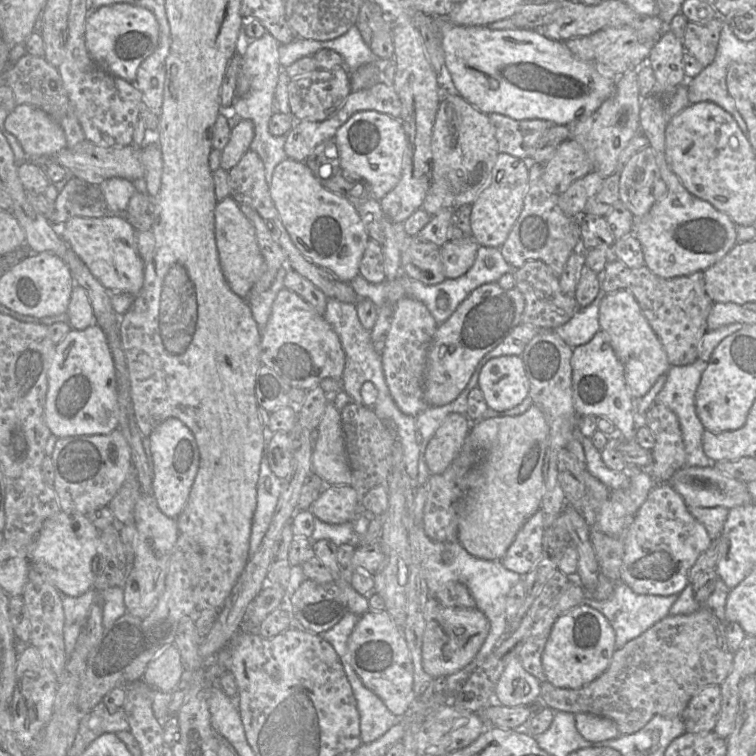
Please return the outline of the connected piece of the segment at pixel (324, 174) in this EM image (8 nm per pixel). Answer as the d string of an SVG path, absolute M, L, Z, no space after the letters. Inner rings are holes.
M334 140L318 145L313 154L304 162L321 183L337 176L343 176L339 151Z

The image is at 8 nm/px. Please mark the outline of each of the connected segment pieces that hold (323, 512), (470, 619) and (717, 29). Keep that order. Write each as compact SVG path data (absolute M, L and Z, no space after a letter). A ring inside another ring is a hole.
M326 485L310 511L328 524L343 524L361 514L362 507L357 492L351 485Z
M435 595L425 607L425 630L422 640L422 665L433 678L457 673L470 664L489 633L489 621L476 608L447 607Z
M719 15L705 24L689 21L682 39L685 52L706 67L715 57L722 28L723 18Z

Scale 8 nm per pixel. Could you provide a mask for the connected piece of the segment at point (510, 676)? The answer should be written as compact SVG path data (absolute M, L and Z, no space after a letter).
M514 656L505 666L495 688L494 701L502 706L535 705L539 703L540 681L522 666L519 656Z

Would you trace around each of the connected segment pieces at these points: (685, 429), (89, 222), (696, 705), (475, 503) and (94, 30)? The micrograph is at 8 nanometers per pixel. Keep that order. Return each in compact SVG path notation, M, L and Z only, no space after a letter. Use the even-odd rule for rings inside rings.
M717 329L708 331L699 346L698 359L689 365L671 366L666 374L666 381L655 398L655 403L661 403L675 413L678 418L680 429L682 433L683 443L685 447L685 466L707 467L712 464L712 461L706 457L702 449L702 434L705 430L701 421L699 420L695 408L695 394L700 383L701 377L707 368L710 357L716 347L709 351L708 359L701 360L703 351L708 343L707 339L717 334Z
M122 214L98 218L73 217L58 227L61 238L108 290L136 296L144 282L144 260L136 243L137 231Z
M709 685L694 695L681 714L686 733L713 731L721 711L721 687Z
M535 404L521 415L472 421L467 439L484 454L480 472L458 509L458 542L470 554L500 560L524 523L541 507L549 426Z
M116 3L89 11L84 39L89 56L99 68L133 84L139 65L158 44L159 26L148 9L128 3Z

